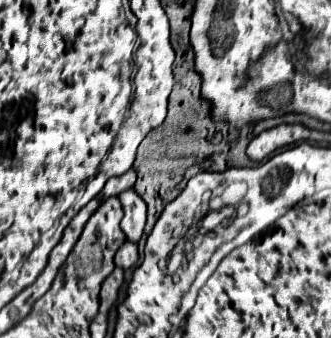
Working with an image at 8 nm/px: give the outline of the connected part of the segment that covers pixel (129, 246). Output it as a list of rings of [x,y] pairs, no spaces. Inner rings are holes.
[[[125,242],[115,254],[115,266],[123,270],[129,270],[131,266],[135,266],[137,260],[139,260],[139,250],[137,250],[137,244],[133,242]]]

